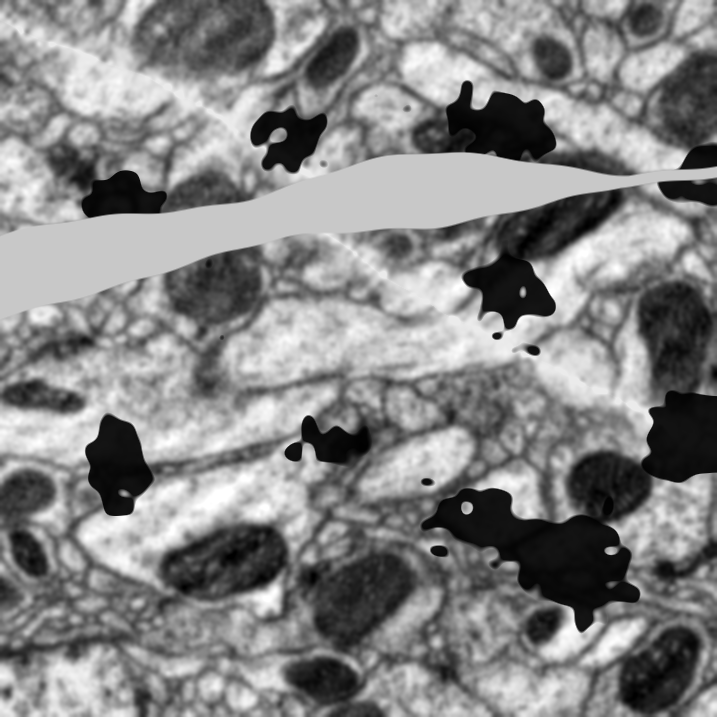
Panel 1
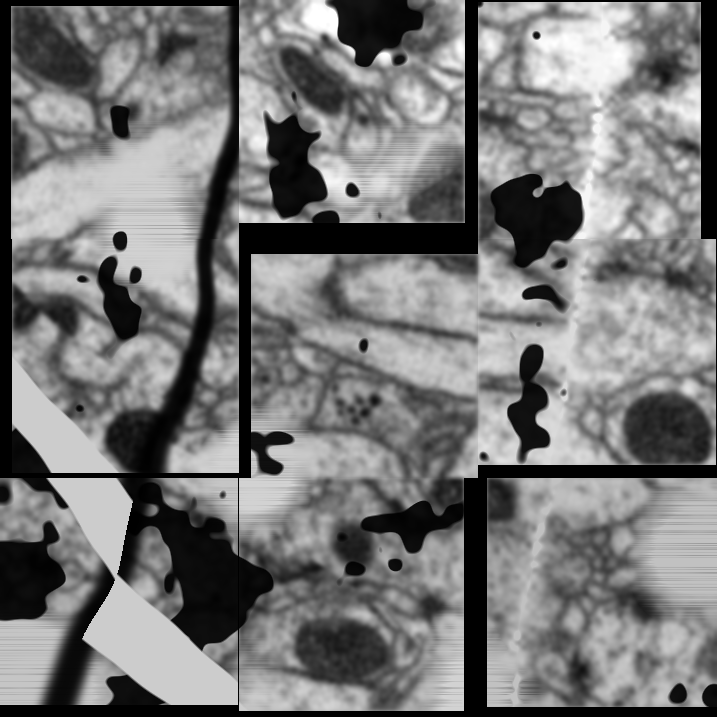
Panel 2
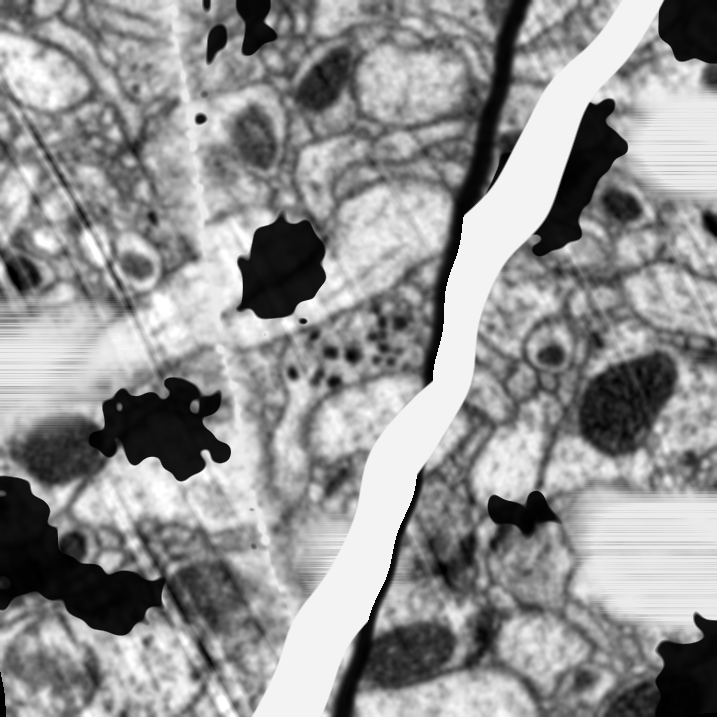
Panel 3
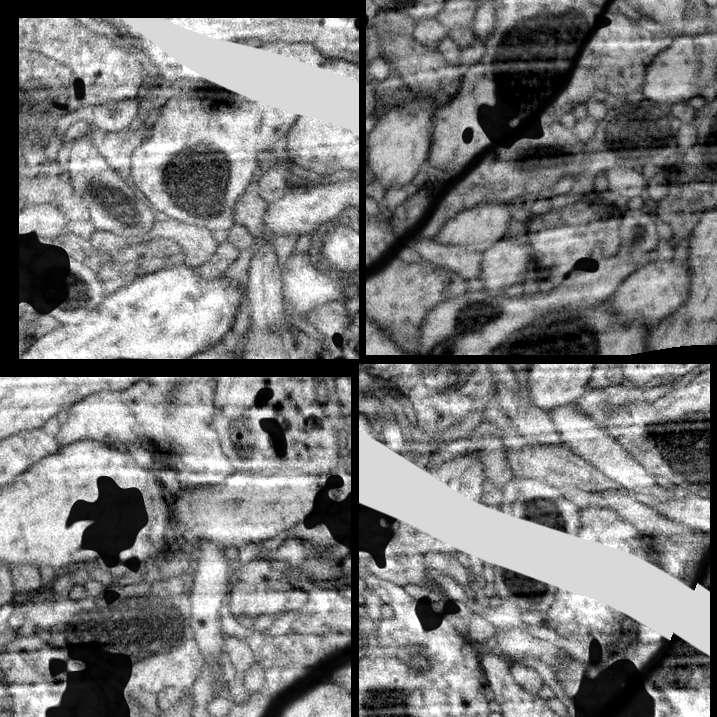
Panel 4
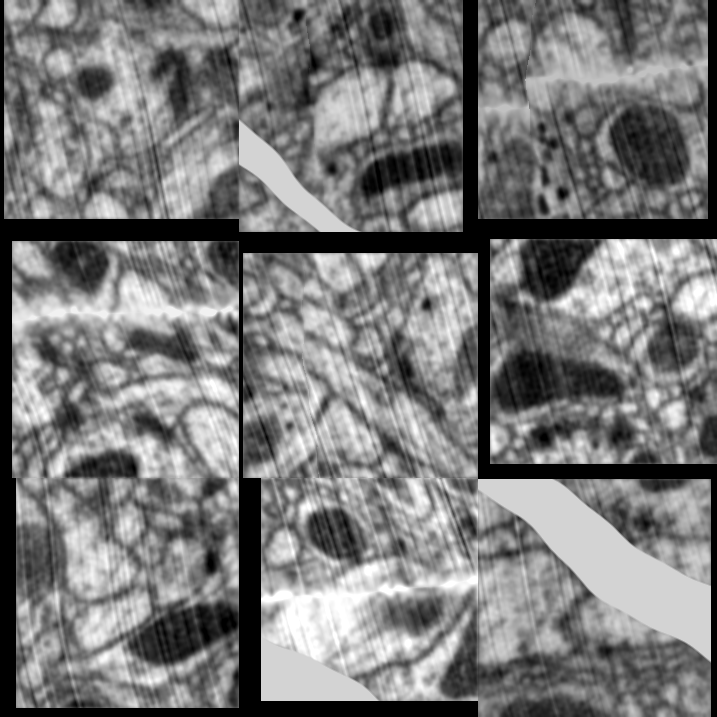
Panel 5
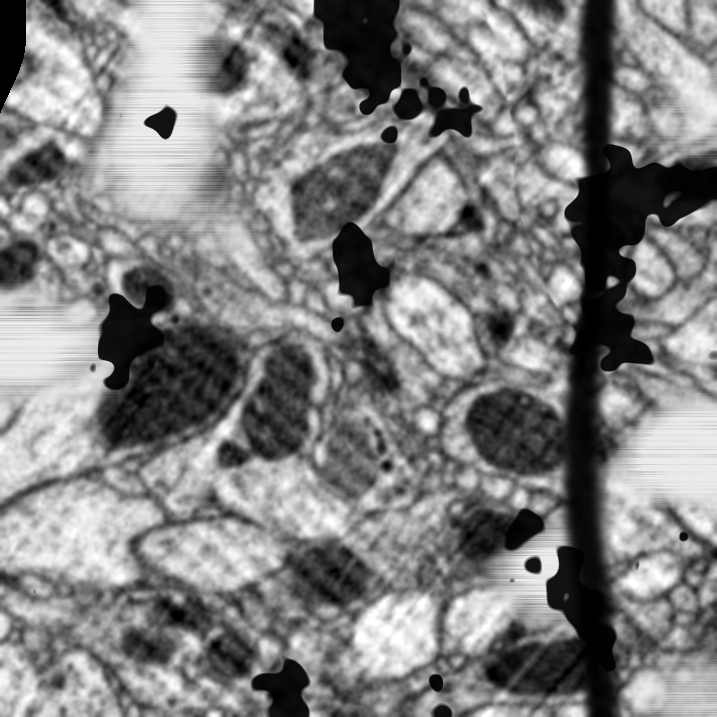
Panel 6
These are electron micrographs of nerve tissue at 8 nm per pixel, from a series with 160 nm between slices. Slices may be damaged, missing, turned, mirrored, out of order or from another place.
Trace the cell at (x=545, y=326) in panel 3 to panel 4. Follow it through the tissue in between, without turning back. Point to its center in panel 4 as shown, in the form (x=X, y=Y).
(x=458, y=12)

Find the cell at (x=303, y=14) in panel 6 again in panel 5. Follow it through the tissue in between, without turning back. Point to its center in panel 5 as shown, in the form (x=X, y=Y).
(x=220, y=4)

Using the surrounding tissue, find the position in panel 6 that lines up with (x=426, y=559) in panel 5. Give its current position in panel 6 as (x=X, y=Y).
(x=253, y=319)

